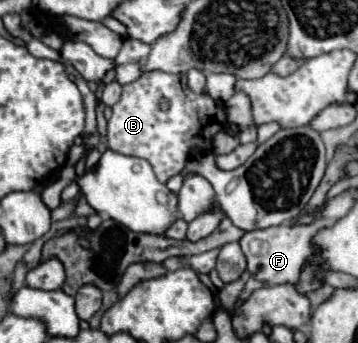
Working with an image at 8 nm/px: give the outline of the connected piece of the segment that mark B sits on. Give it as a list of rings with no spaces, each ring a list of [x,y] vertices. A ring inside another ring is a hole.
[[[148,71],[134,83],[128,83],[122,87],[120,101],[112,107],[112,117],[108,119],[108,131],[106,131],[106,147],[112,151],[118,151],[122,155],[142,157],[146,159],[158,181],[166,183],[170,177],[182,171],[184,163],[194,157],[196,153],[206,153],[212,149],[212,137],[226,127],[226,111],[222,103],[214,103],[210,95],[198,95],[192,93],[186,87],[186,75],[170,75],[164,71]],[[160,99],[170,99],[170,107],[166,111],[160,109]]]

